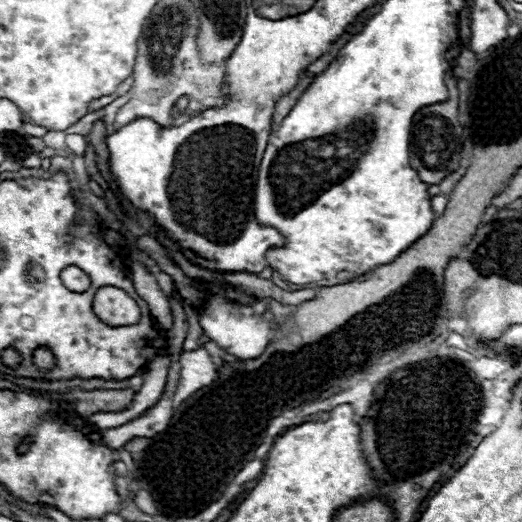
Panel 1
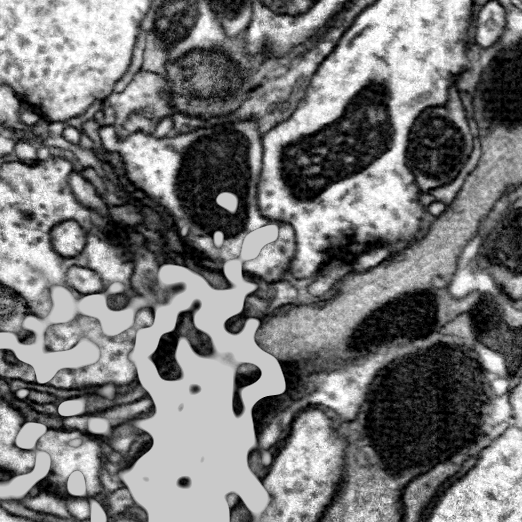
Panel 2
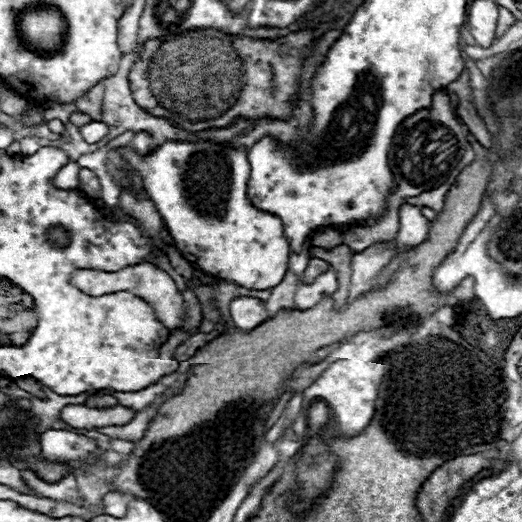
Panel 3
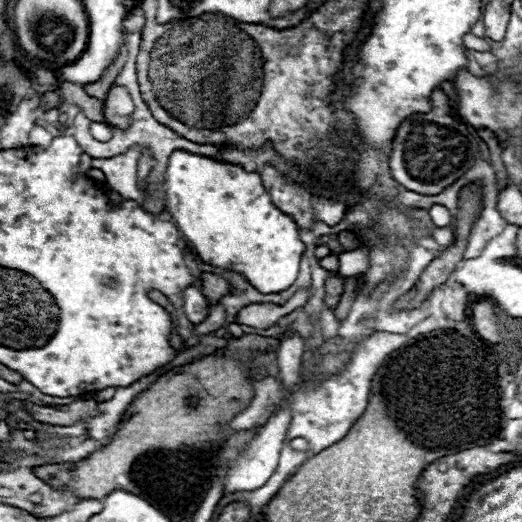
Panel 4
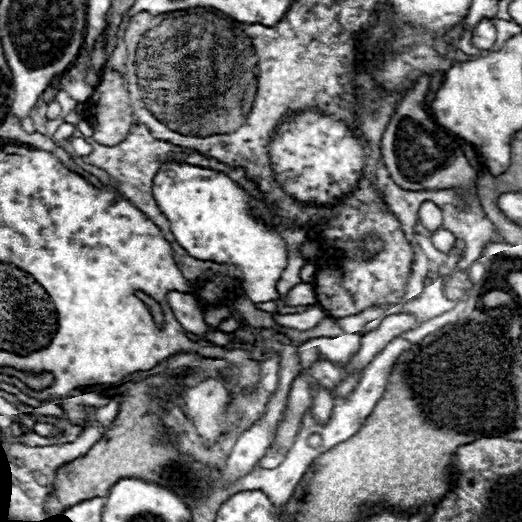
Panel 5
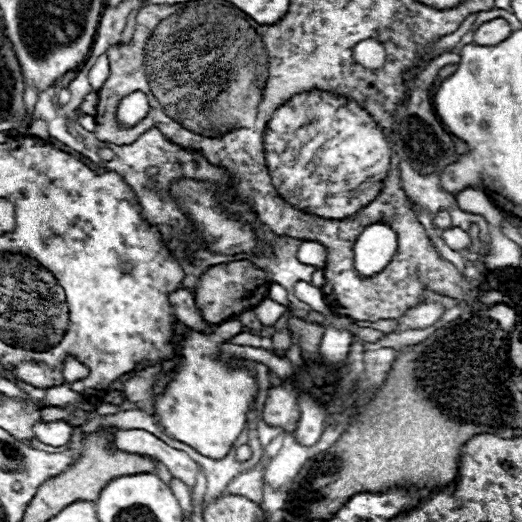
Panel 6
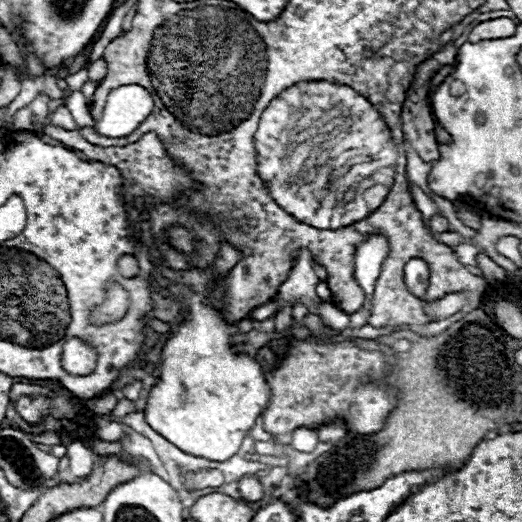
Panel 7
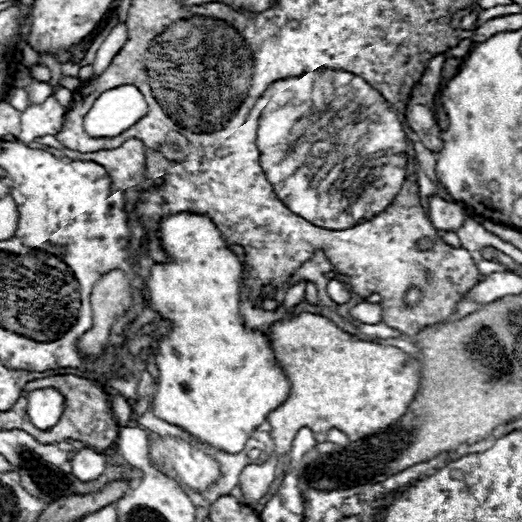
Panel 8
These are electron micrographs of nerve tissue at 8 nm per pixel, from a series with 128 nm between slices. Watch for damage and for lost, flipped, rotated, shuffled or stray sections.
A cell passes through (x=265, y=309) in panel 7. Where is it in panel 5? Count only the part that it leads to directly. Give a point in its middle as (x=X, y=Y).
(x=307, y=321)

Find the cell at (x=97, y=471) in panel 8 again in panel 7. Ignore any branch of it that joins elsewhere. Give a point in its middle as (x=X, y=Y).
(x=82, y=459)

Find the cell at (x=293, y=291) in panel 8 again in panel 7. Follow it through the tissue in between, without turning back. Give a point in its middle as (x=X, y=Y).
(x=283, y=320)

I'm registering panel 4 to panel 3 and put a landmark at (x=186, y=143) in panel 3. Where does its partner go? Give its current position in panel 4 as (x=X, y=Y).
(x=197, y=143)

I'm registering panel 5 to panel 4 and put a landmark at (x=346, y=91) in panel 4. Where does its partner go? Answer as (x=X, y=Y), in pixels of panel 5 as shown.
(x=337, y=94)

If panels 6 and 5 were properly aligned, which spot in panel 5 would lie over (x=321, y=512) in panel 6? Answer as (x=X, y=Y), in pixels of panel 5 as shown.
(x=330, y=509)

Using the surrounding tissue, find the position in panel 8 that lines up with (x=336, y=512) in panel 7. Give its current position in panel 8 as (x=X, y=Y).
(x=344, y=508)

